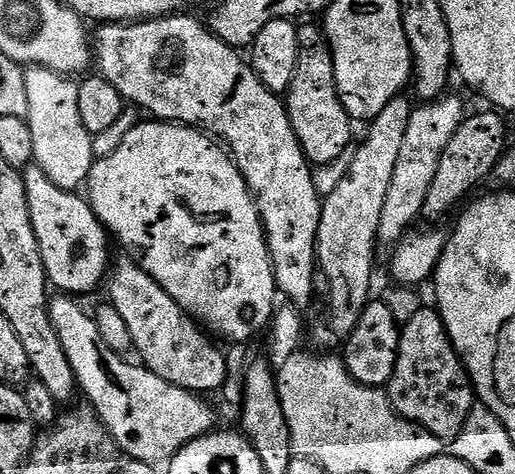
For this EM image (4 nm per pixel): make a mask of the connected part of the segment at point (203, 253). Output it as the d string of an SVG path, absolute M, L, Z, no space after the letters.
M154 119L136 123L113 155L96 160L85 193L104 229L127 249L126 256L157 279L208 334L227 341L251 341L272 324L277 290L263 220L235 160L218 140L189 125Z

